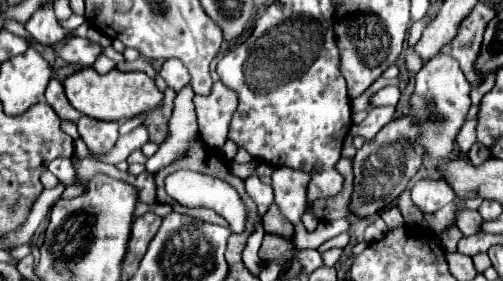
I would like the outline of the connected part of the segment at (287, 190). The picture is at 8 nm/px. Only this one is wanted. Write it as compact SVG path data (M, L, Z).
M277 166L271 178L271 186L275 192L275 204L279 206L283 216L295 226L295 230L305 234L305 228L301 224L301 216L307 210L305 188L307 188L307 182L311 176L307 172Z

